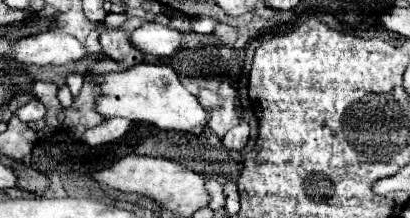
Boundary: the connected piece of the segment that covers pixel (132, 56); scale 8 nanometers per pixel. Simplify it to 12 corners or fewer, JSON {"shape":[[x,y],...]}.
{"shape":[[103,30],[103,52],[119,62],[143,62],[129,32]]}

